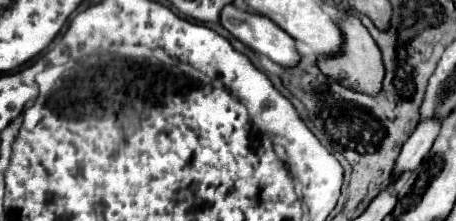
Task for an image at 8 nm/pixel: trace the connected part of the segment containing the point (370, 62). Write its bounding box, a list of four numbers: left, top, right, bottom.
[319,16,385,96]

